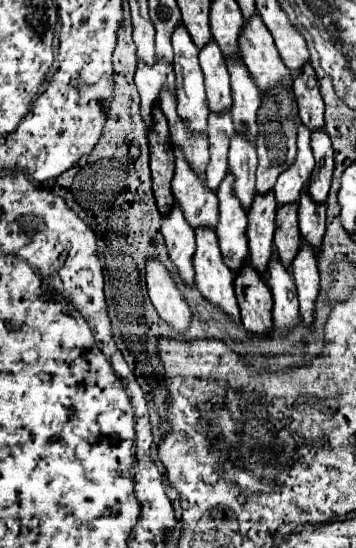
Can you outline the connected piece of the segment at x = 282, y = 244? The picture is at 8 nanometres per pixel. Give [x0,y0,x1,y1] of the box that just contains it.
[274,205,302,269]

